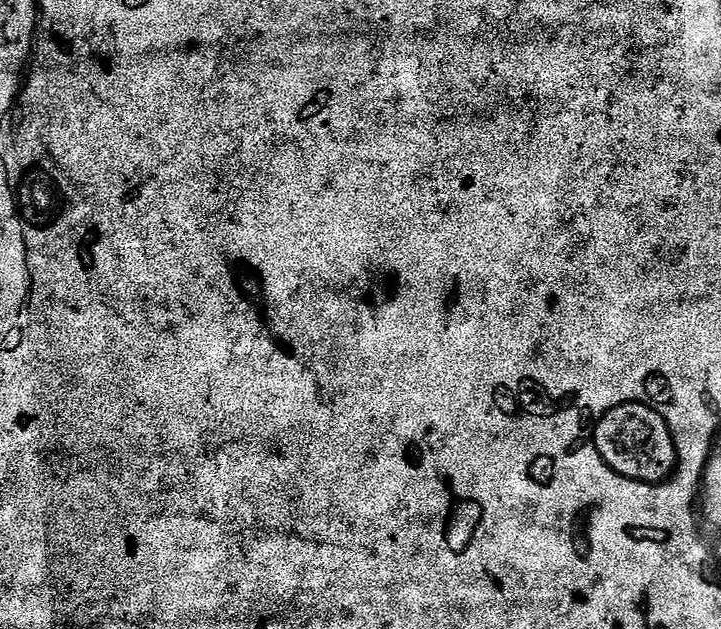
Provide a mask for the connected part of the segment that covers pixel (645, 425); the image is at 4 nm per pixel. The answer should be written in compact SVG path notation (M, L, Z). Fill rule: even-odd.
M624 402L624 408L614 406L614 412L604 422L600 420L594 450L600 452L600 458L614 470L616 478L632 478L639 488L665 488L678 470L678 454L667 422L661 410L644 410L644 402Z

